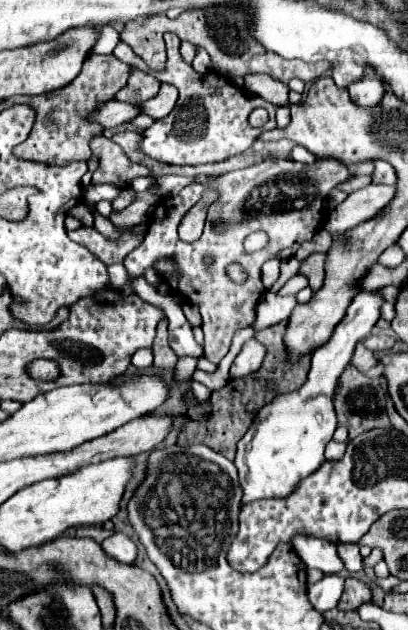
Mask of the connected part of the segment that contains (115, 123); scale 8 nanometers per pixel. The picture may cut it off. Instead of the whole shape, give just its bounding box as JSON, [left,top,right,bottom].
[96,101,142,129]

